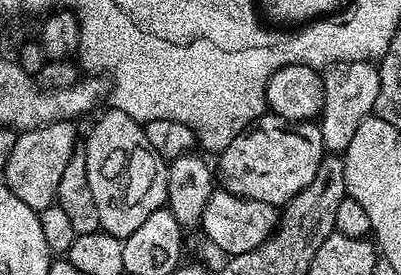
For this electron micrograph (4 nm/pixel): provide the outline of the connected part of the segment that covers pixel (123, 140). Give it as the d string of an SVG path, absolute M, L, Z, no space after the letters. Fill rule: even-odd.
M109 108L96 121L96 126L88 133L88 145L83 146L86 154L86 175L90 175L90 192L94 195L94 203L98 207L98 219L101 230L121 239L134 235L140 224L154 211L165 208L168 192L166 179L168 167L164 158L159 157L150 147L144 134L144 125L130 119L122 111Z

